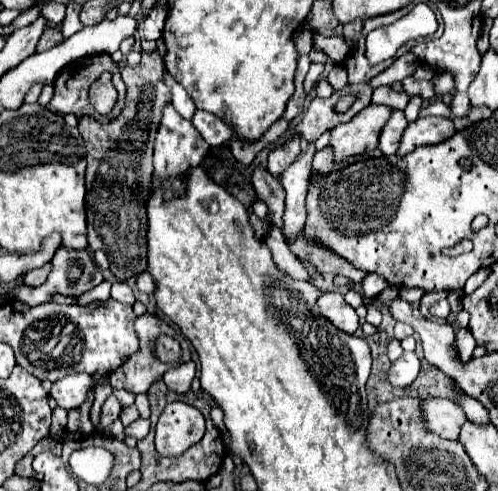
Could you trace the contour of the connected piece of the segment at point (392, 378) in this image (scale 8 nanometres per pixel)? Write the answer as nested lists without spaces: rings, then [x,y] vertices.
[[[402,353],[388,371],[388,381],[396,387],[408,387],[420,373],[420,359],[416,353]]]

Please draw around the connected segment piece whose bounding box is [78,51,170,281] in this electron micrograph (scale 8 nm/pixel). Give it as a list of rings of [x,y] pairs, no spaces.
[[[158,51],[142,53],[142,61],[136,67],[124,67],[122,79],[126,83],[126,107],[110,121],[110,125],[100,125],[92,117],[82,117],[78,131],[84,137],[88,151],[86,167],[86,211],[88,211],[88,245],[90,249],[102,249],[110,259],[110,271],[118,279],[136,277],[146,271],[146,199],[152,189],[152,145],[154,131],[162,119],[162,107],[170,103],[170,91],[162,81],[162,59]]]

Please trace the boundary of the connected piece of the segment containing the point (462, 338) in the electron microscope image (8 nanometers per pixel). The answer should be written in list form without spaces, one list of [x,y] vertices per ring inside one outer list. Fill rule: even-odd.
[[[467,327],[458,329],[455,336],[461,361],[467,363],[476,347],[476,341]]]

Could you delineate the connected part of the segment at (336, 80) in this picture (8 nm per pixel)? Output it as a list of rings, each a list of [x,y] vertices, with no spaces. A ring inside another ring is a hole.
[[[336,65],[328,74],[328,80],[334,90],[341,90],[348,84],[347,72],[342,65]]]

